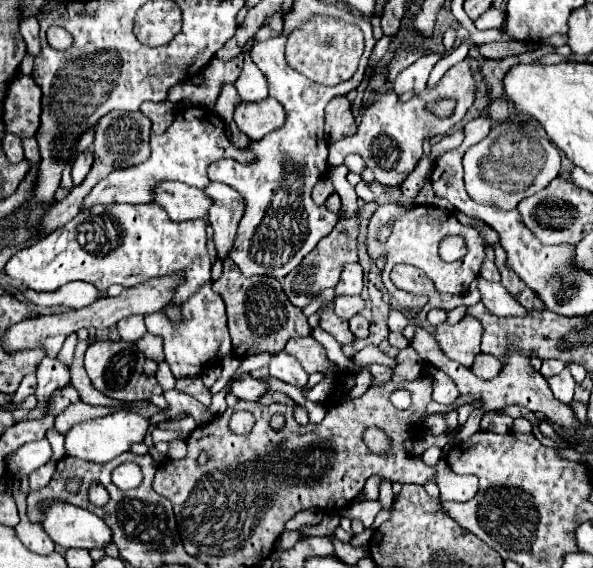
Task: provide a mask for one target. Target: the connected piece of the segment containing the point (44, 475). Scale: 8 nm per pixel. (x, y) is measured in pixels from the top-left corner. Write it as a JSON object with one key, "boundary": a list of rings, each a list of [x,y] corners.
{"boundary":[[[48,462],[44,464],[40,470],[36,470],[34,474],[29,475],[30,490],[39,490],[50,482],[52,474],[54,474],[54,468],[56,468],[56,462]]]}

